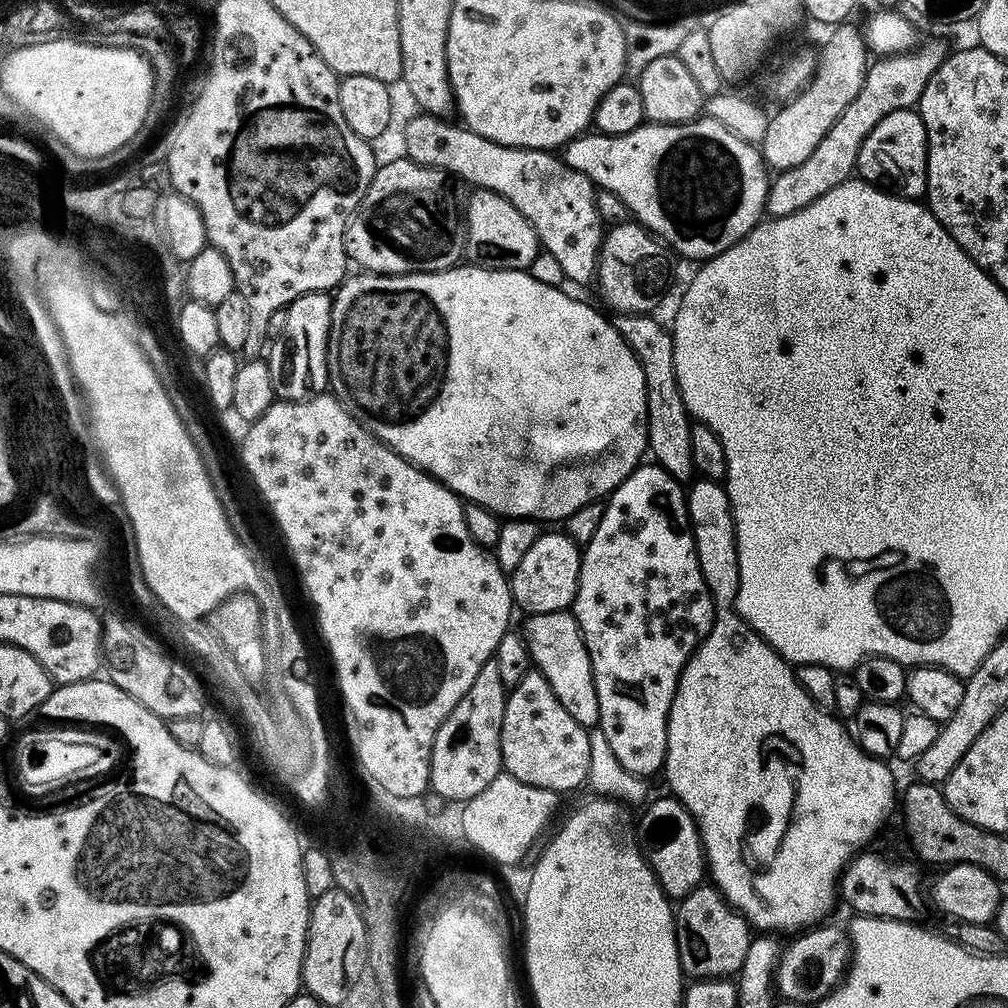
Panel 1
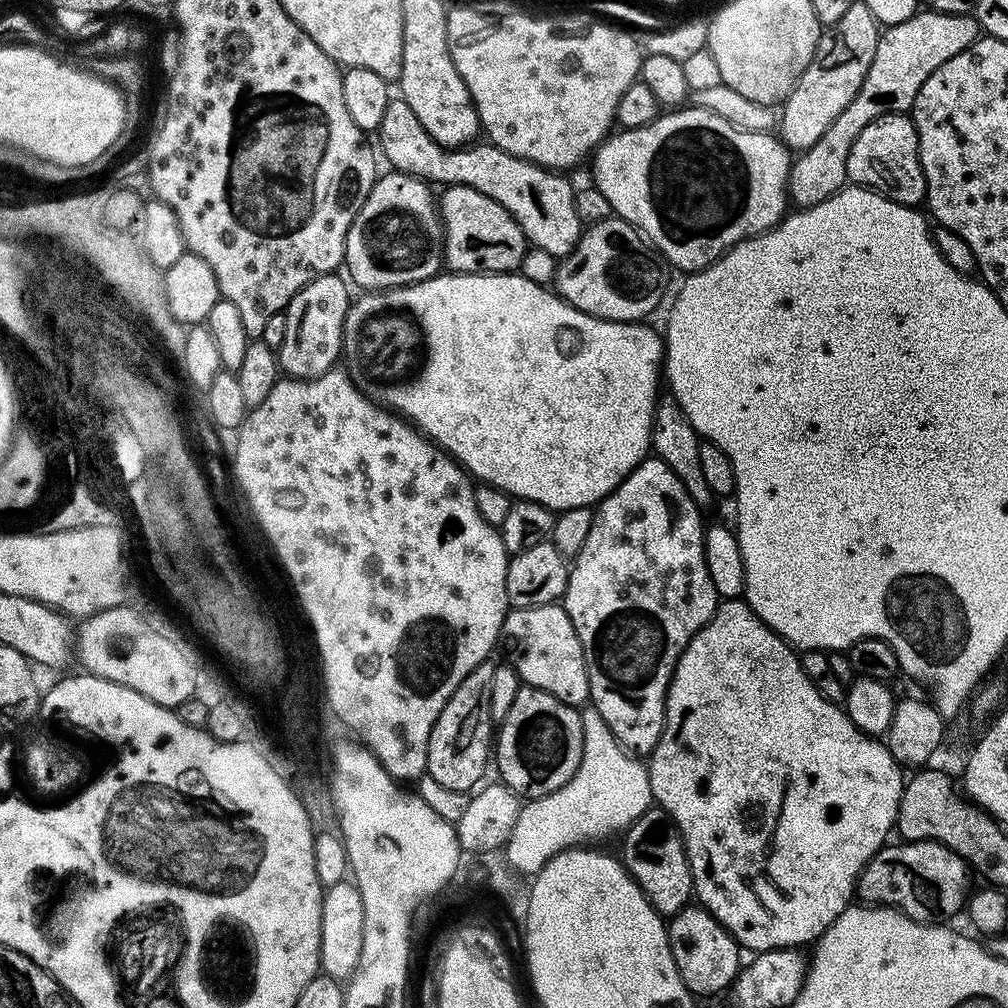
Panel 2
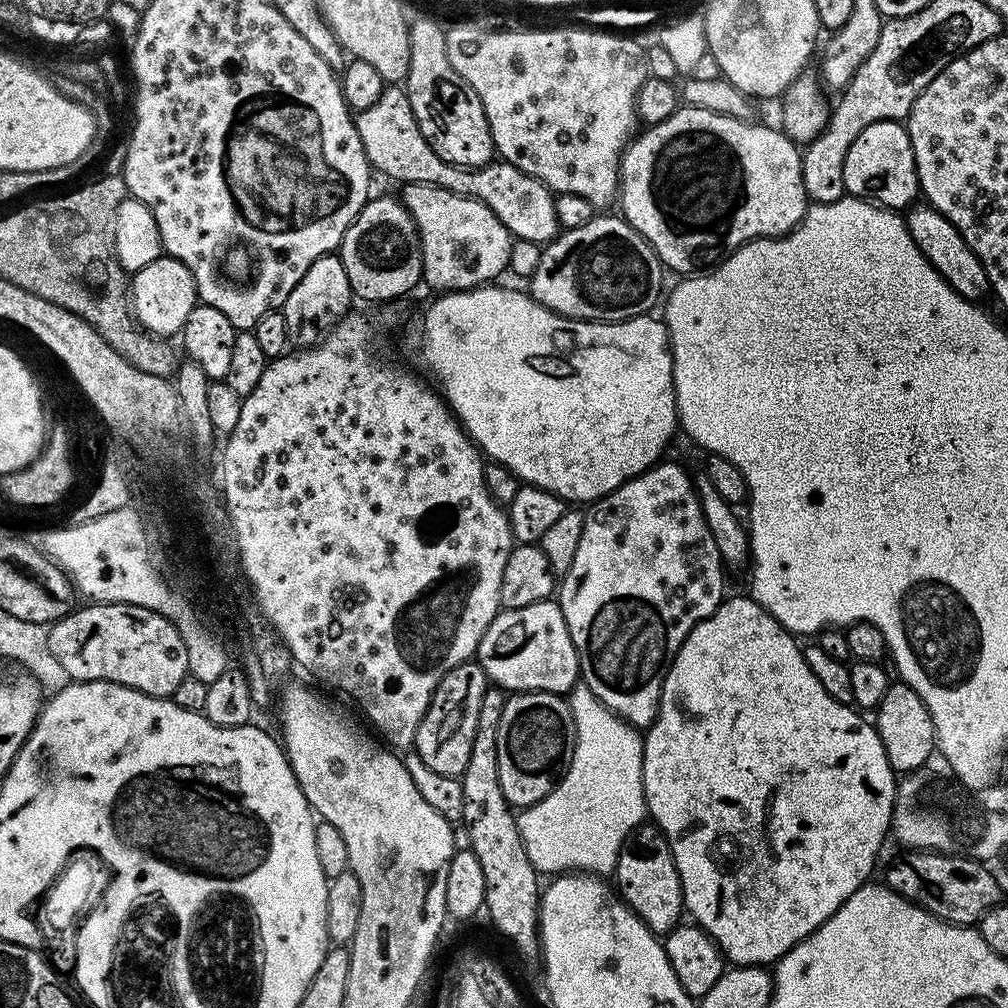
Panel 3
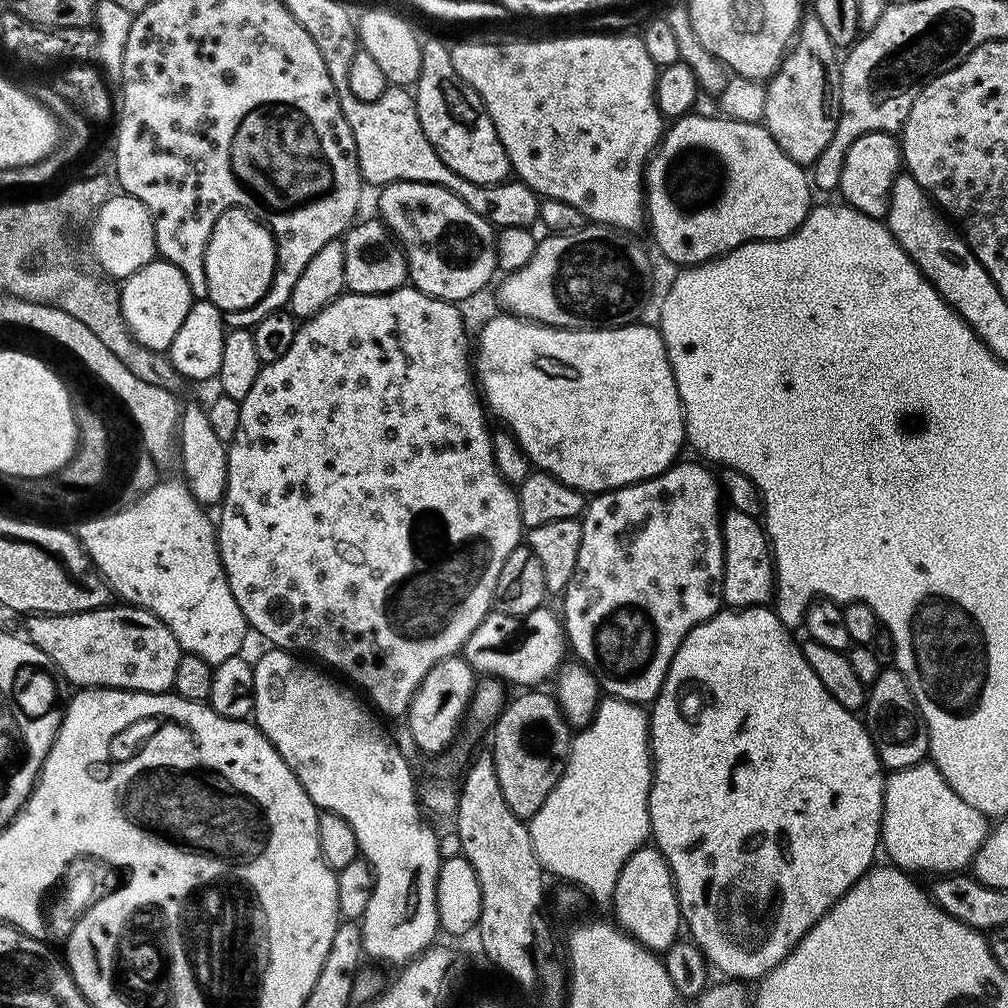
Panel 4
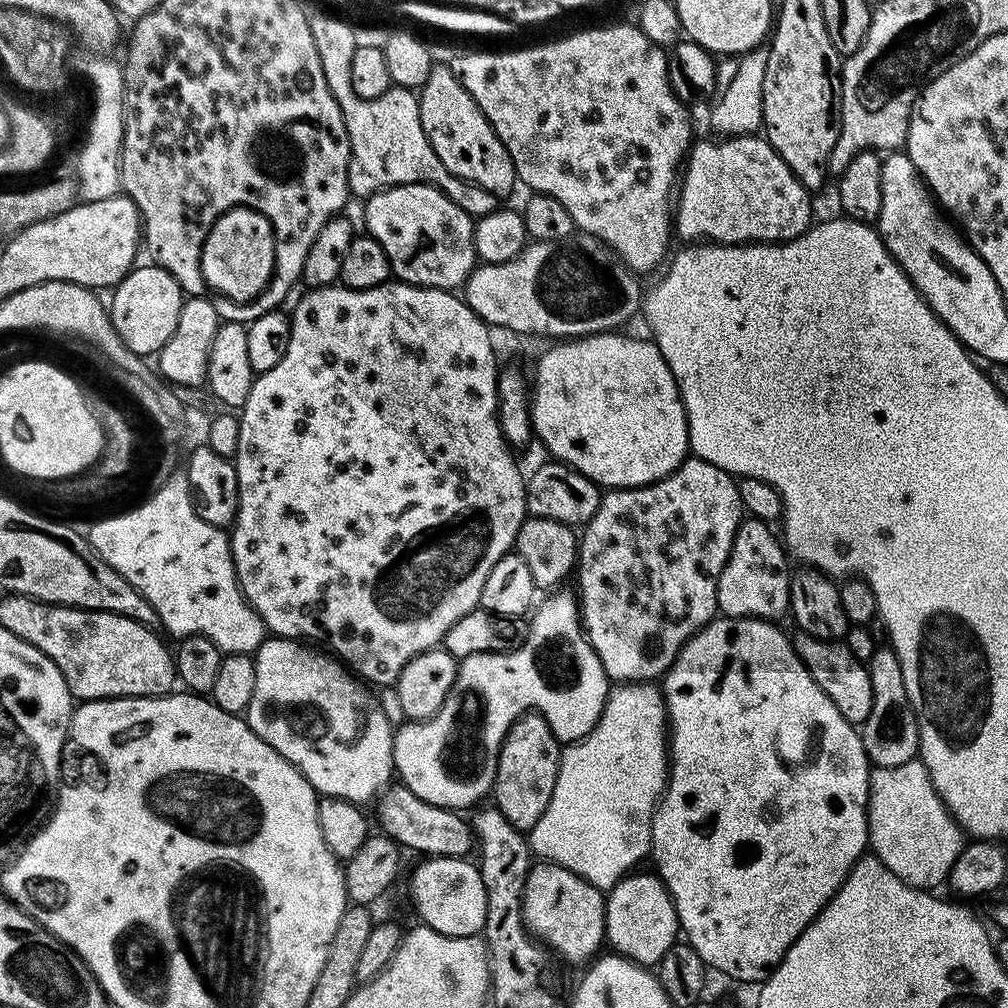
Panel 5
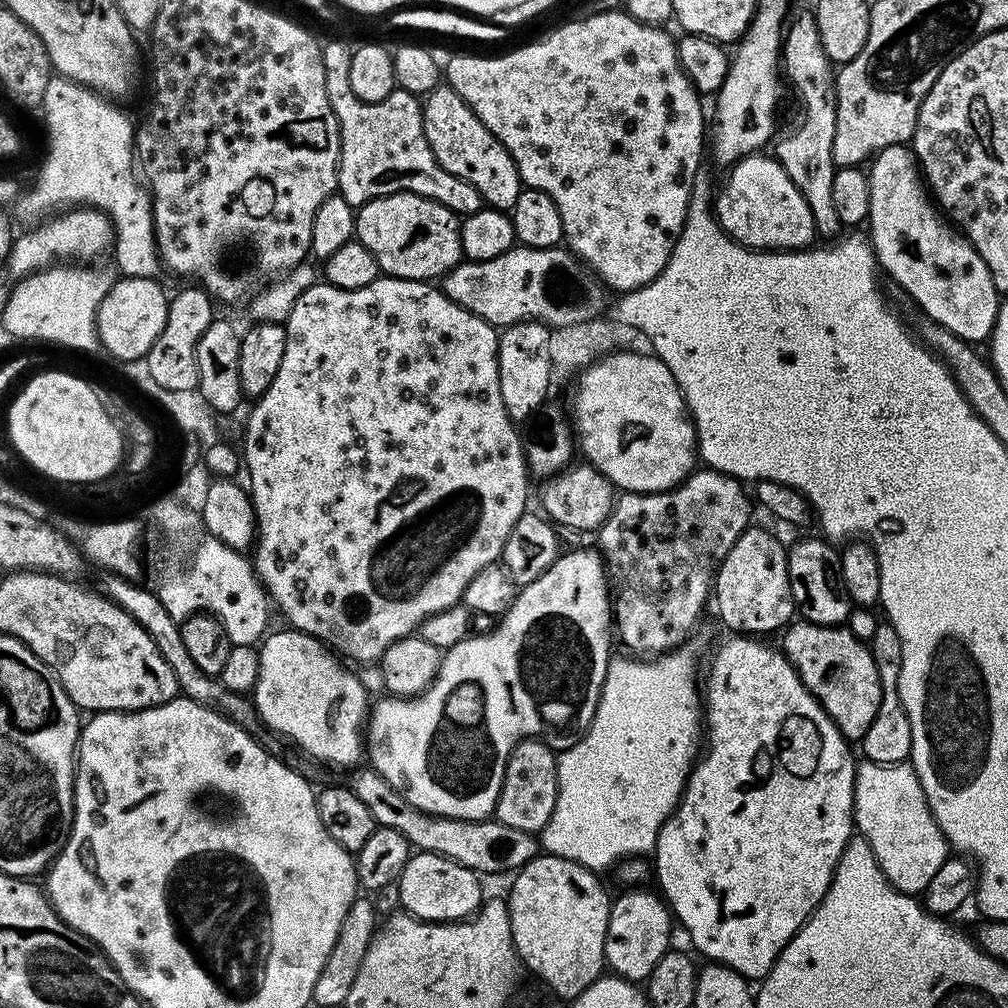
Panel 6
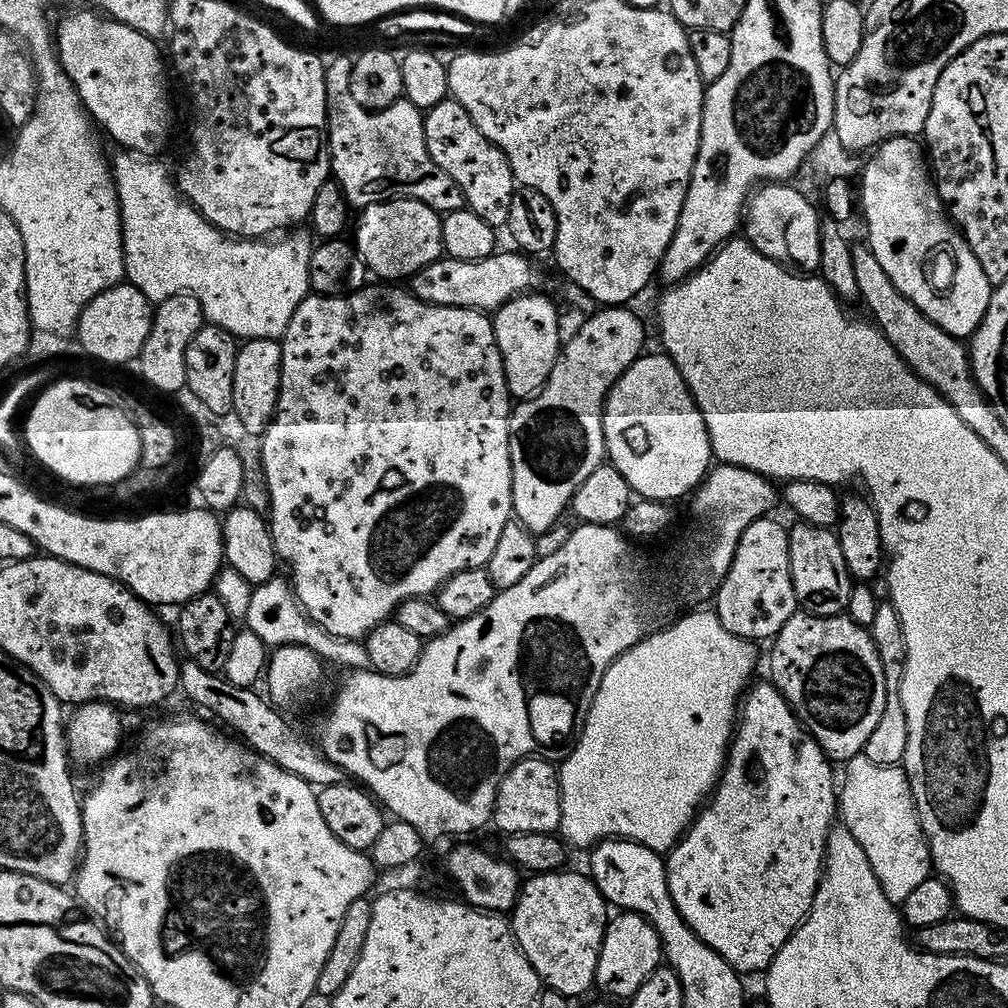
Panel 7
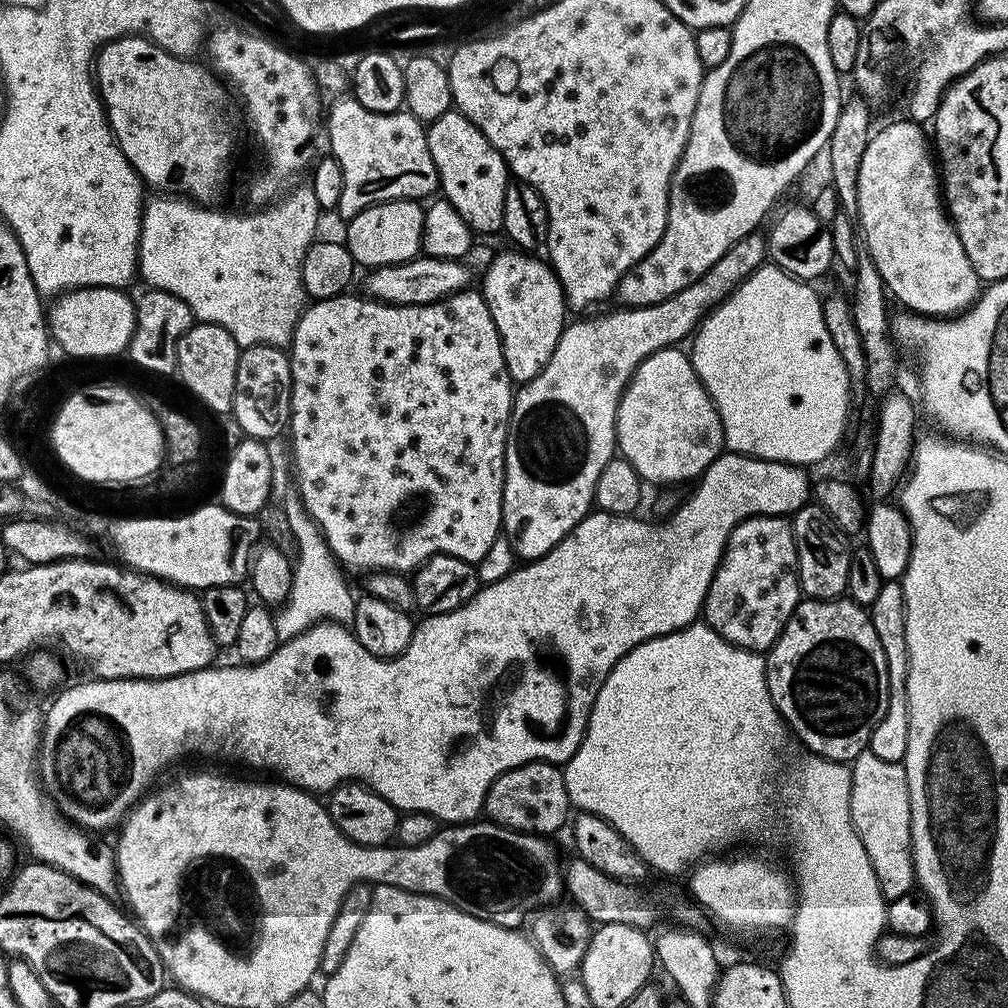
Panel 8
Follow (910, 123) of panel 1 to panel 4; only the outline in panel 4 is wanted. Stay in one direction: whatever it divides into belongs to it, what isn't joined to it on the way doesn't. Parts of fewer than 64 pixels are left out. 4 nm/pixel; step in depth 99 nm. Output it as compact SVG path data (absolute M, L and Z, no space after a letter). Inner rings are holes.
M890 132L862 134L842 162L842 178L838 196L848 207L858 210L875 220L884 220L890 207L892 187L902 174L902 153L899 139Z

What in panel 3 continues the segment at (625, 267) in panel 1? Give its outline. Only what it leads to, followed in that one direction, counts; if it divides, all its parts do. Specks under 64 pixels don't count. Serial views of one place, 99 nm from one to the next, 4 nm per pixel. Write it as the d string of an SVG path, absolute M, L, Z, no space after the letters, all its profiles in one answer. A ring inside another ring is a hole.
M597 214L593 220L586 222L586 226L561 231L555 240L543 245L538 270L534 270L530 277L532 299L571 320L615 322L651 313L652 307L661 303L666 269L657 258L656 251L629 226L628 221L616 216Z

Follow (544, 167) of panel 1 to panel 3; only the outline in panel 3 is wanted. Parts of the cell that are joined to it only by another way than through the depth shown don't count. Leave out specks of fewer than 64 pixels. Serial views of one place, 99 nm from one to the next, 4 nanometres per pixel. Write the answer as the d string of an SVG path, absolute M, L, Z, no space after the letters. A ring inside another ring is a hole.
M385 87L378 102L355 113L354 119L369 165L379 175L381 172L392 180L400 180L401 185L437 184L460 196L480 200L490 206L494 214L498 214L498 222L502 222L502 226L506 226L506 230L517 240L529 240L543 246L549 240L555 240L561 231L556 213L556 196L552 189L538 178L518 170L518 166L493 162L481 168L459 168L457 164L438 158L430 142L422 138L422 130L418 130L414 110L410 110L410 98L403 87Z

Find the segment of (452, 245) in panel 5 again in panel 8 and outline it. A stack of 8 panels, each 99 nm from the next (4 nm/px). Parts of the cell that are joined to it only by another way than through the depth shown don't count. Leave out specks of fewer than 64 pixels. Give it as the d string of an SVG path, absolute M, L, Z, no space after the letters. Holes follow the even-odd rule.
M387 200L384 204L375 204L362 210L357 216L347 221L348 237L346 243L353 261L357 265L365 264L365 269L381 268L387 264L401 264L421 255L424 242L424 213L425 209L414 200Z

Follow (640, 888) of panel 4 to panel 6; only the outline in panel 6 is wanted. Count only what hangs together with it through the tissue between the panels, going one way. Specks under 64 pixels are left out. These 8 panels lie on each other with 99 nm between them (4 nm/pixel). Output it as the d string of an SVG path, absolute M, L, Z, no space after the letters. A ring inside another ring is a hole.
M624 890L620 897L611 901L604 963L621 980L647 981L654 966L658 966L660 959L670 951L668 939L672 936L674 917L667 903L655 891L644 891L648 890Z

